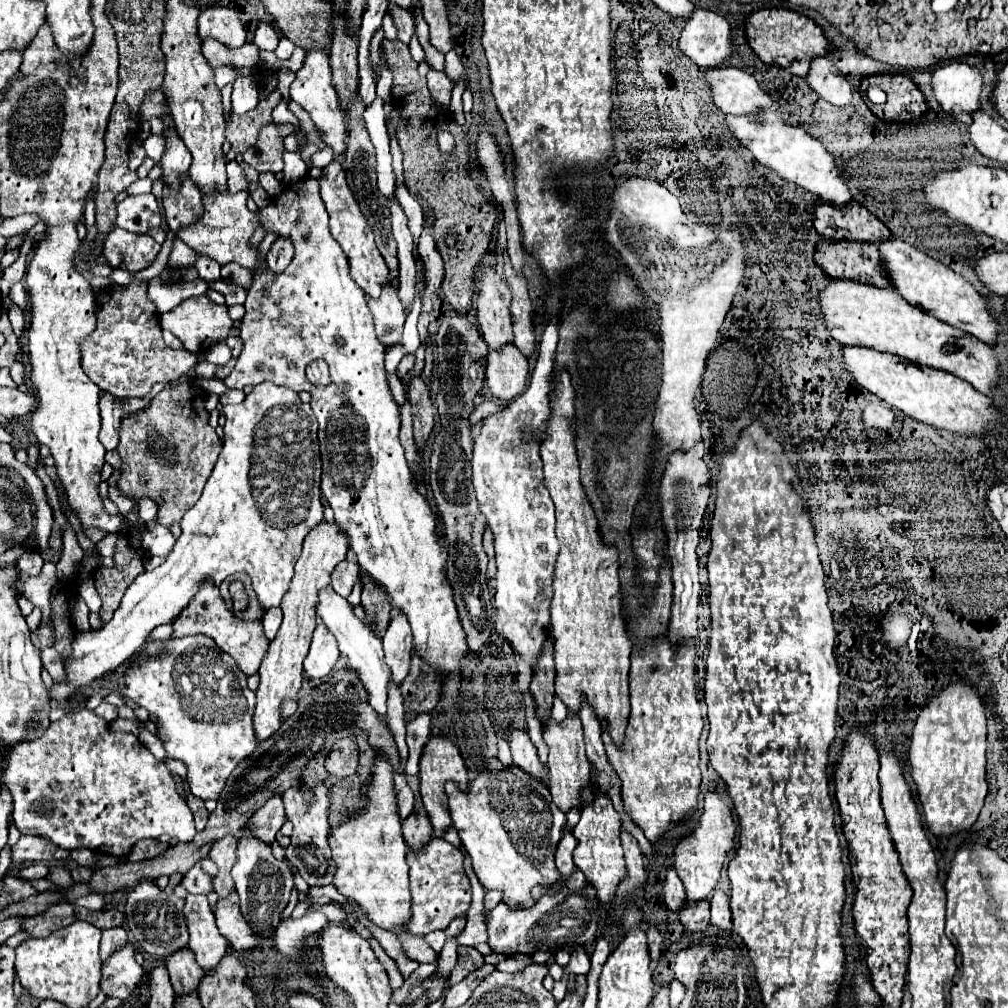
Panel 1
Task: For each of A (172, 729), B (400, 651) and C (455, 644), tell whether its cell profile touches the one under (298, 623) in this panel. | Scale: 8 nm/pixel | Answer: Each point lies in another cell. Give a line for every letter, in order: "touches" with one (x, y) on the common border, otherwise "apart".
A: touches (252, 718)
B: apart
C: touches (346, 534)

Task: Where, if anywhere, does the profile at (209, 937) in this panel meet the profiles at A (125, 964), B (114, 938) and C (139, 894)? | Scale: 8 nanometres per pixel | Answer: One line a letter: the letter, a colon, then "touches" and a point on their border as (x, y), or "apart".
A: apart
B: apart
C: touches (187, 923)

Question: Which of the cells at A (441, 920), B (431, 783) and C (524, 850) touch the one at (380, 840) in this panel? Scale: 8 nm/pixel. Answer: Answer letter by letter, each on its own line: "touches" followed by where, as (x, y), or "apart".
A: touches (411, 898)
B: apart
C: apart

